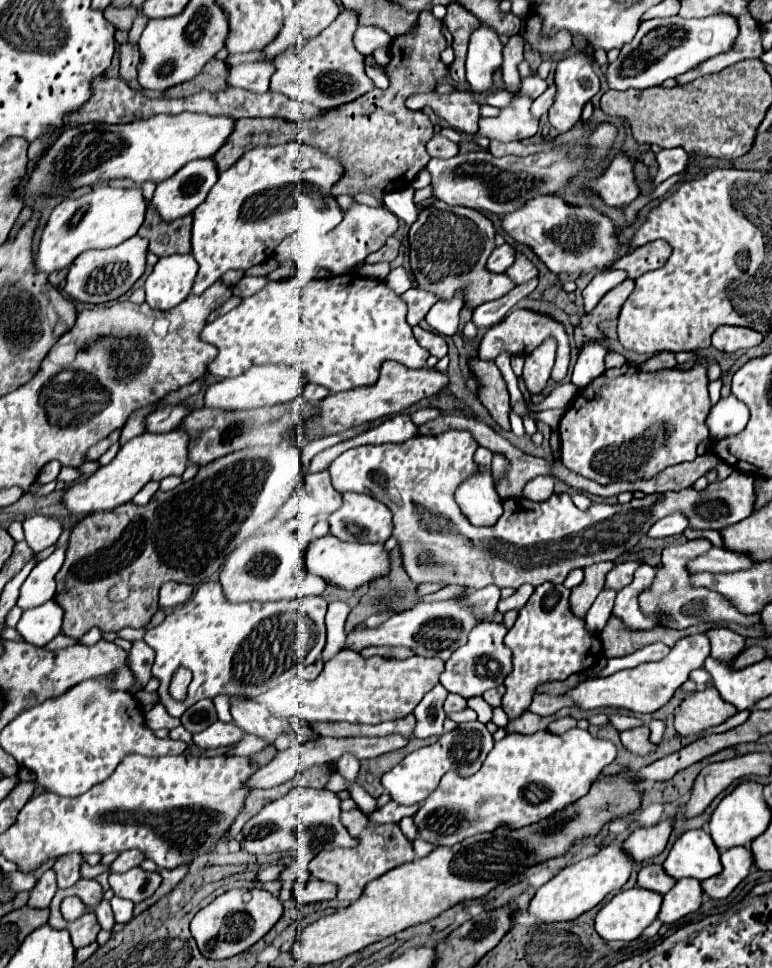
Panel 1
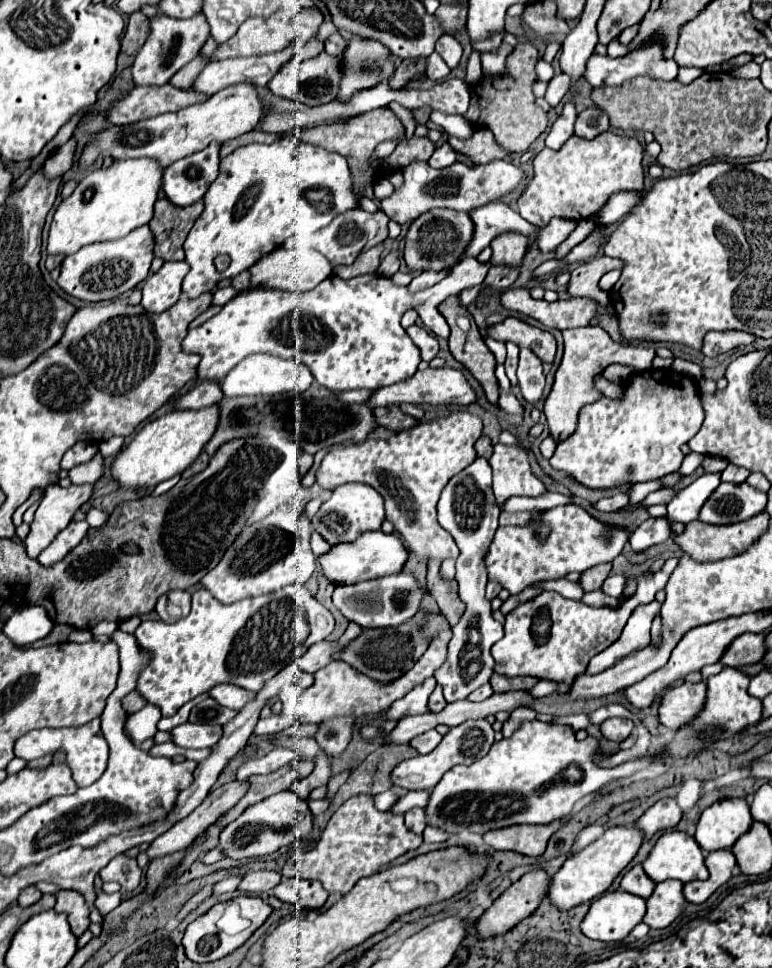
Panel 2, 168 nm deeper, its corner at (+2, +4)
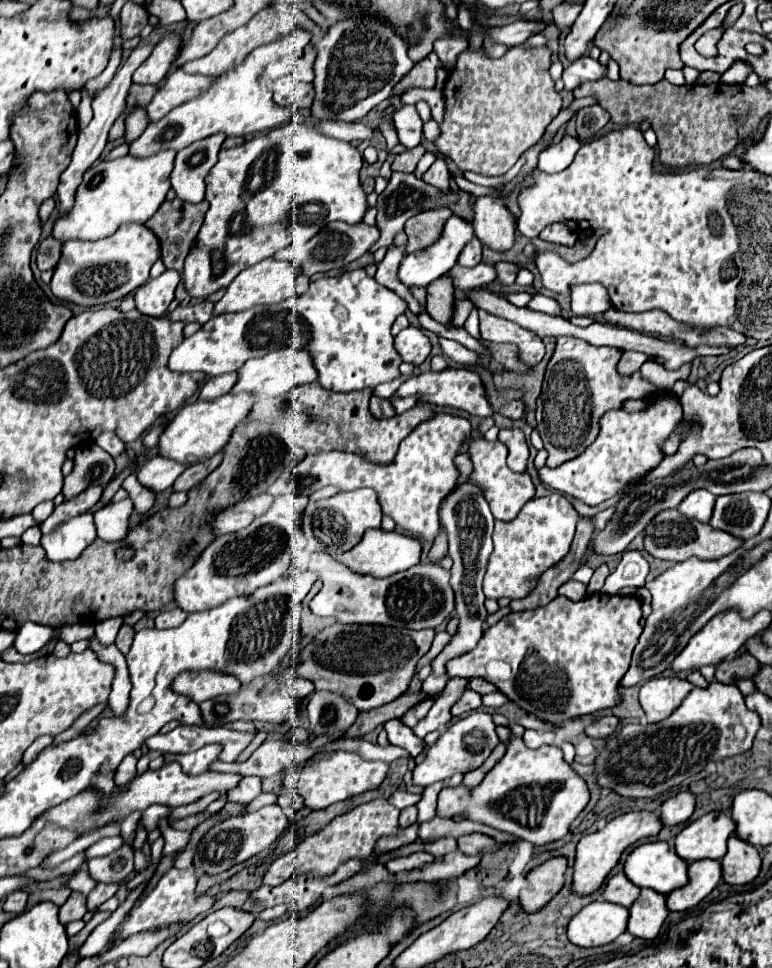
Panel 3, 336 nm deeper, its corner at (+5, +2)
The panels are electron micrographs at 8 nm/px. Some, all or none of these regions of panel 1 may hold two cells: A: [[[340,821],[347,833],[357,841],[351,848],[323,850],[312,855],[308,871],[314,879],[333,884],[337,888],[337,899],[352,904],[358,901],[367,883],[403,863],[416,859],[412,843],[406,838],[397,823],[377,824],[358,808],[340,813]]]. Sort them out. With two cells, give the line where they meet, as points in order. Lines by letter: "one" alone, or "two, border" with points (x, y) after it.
A: one

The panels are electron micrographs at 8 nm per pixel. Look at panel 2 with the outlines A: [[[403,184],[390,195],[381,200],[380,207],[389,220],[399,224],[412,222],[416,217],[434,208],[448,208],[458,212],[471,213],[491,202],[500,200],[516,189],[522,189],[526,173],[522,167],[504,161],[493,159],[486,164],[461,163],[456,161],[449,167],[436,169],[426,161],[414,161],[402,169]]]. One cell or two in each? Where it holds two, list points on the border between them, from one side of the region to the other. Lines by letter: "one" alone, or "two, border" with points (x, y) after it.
A: one

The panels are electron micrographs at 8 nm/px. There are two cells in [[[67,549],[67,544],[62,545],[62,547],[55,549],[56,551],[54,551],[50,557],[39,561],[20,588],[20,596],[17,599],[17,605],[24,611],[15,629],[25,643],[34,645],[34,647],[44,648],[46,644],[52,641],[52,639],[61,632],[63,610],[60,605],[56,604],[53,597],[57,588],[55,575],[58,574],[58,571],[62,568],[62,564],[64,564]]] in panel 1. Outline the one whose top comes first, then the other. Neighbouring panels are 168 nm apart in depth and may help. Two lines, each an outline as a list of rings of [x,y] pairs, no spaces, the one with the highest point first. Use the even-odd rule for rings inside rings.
[[[67,544],[58,547],[50,557],[39,561],[34,566],[20,588],[20,596],[17,599],[18,607],[23,610],[33,609],[46,601],[53,600],[57,588],[55,575],[64,564],[67,549]]]
[[[55,600],[46,601],[38,607],[24,610],[16,631],[25,643],[44,648],[61,632],[63,610]]]

